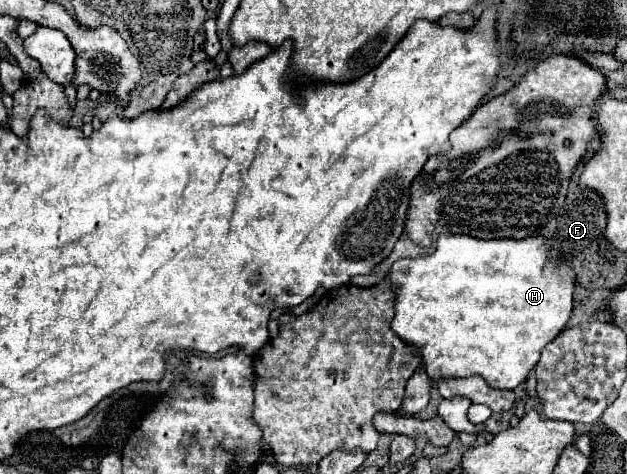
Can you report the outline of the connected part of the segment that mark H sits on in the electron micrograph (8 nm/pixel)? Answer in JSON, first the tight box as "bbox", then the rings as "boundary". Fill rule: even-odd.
{"bbox":[389,234,575,390],"boundary":[[[535,234],[523,240],[477,240],[471,236],[439,236],[437,240],[437,248],[433,254],[423,254],[417,258],[403,258],[397,260],[389,272],[389,280],[395,284],[401,284],[395,292],[397,292],[397,300],[395,300],[395,320],[393,320],[393,332],[397,336],[401,336],[407,344],[413,344],[415,350],[421,354],[423,364],[427,368],[427,374],[433,380],[439,378],[467,378],[473,374],[483,376],[491,388],[503,388],[503,390],[515,390],[519,384],[523,384],[529,376],[529,372],[537,366],[539,362],[539,354],[541,348],[545,344],[549,344],[551,340],[557,338],[559,332],[563,332],[563,328],[567,326],[569,318],[571,318],[571,310],[573,310],[573,288],[575,288],[575,272],[563,264],[563,260],[559,260],[555,256],[555,252],[551,250],[551,244],[547,242],[547,238],[543,234]]]}

